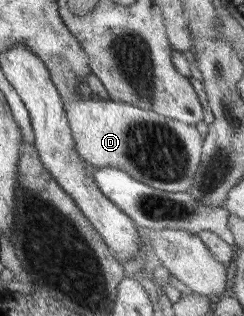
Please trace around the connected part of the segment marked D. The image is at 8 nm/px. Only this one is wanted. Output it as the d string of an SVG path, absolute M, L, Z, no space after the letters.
M111 100L63 101L78 157L92 169L113 167L156 190L186 192L200 165L202 139L195 126Z

